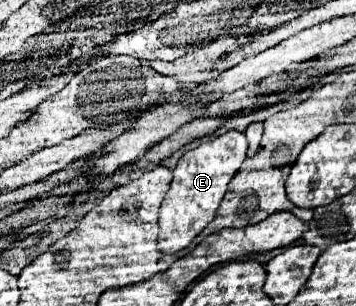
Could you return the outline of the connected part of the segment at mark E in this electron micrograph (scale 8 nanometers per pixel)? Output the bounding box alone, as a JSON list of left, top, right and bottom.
[158,130,248,254]

